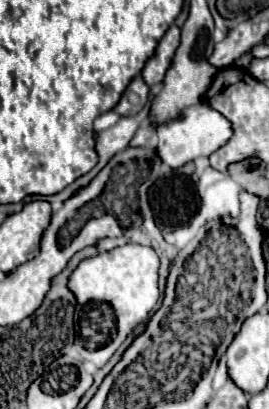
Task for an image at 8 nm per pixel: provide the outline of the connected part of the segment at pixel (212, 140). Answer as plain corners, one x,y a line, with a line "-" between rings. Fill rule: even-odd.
205,101
191,105
187,109
183,109
175,119
163,123
157,127
157,153
163,159
165,165
169,167
181,167
187,161
193,161
201,155
211,155
217,149
221,149
225,143
229,143
233,135
231,123
229,119
225,119
219,111
215,111
211,105
207,105

